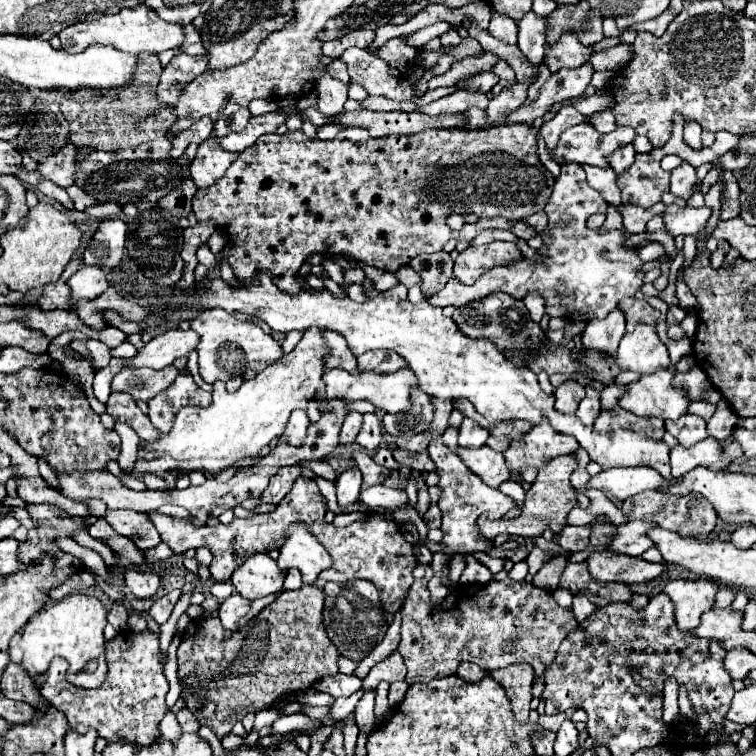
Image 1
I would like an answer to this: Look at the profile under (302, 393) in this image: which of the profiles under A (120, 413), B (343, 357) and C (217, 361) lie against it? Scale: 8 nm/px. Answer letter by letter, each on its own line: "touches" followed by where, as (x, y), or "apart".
A: touches (154, 440)
B: touches (328, 347)
C: touches (271, 363)

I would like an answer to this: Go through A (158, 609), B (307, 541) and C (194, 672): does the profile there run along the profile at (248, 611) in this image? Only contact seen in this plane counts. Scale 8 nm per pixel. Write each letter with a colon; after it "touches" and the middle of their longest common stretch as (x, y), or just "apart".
A: apart
B: apart
C: touches (248, 622)

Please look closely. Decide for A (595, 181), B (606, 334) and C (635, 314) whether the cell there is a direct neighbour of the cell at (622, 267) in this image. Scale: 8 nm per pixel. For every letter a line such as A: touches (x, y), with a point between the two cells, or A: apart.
A: touches (593, 187)
B: touches (602, 317)
C: touches (627, 297)

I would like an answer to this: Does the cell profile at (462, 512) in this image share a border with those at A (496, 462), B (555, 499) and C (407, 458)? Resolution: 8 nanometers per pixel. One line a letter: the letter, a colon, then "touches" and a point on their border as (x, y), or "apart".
A: touches (473, 473)
B: touches (479, 527)
C: touches (432, 460)

